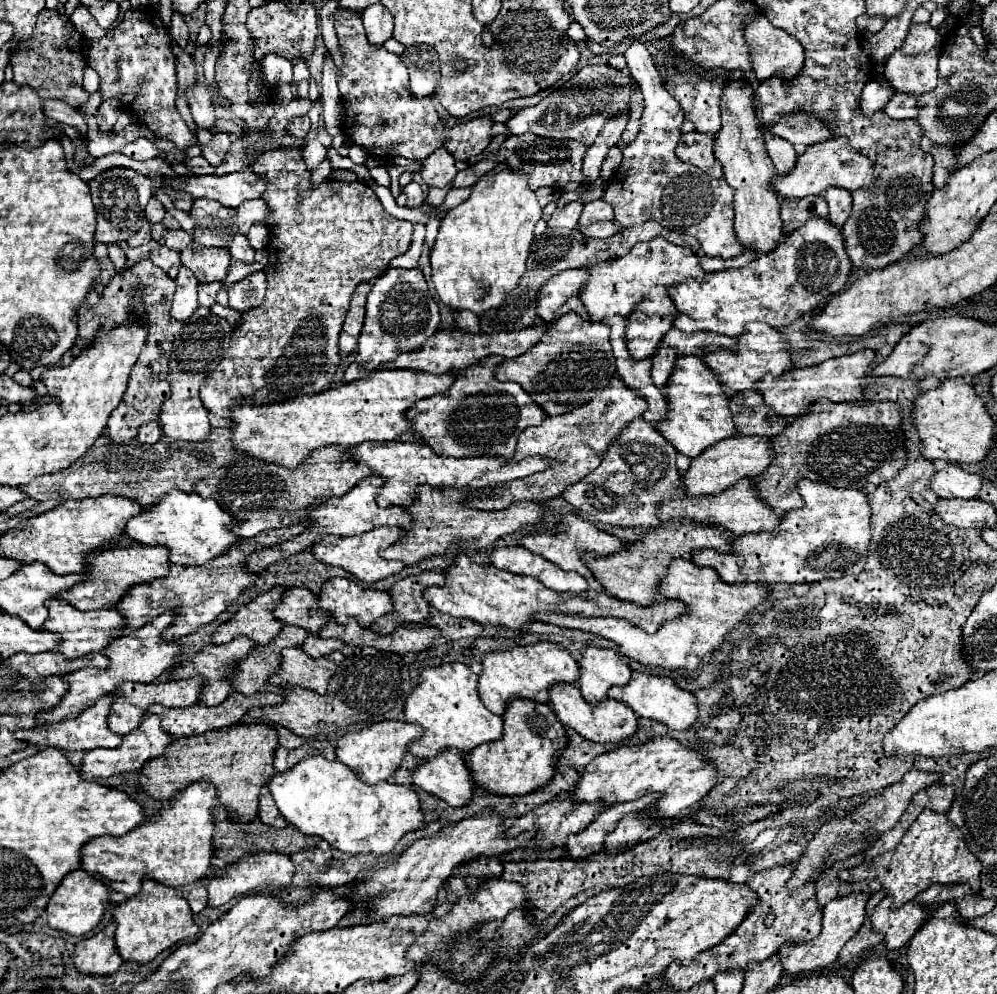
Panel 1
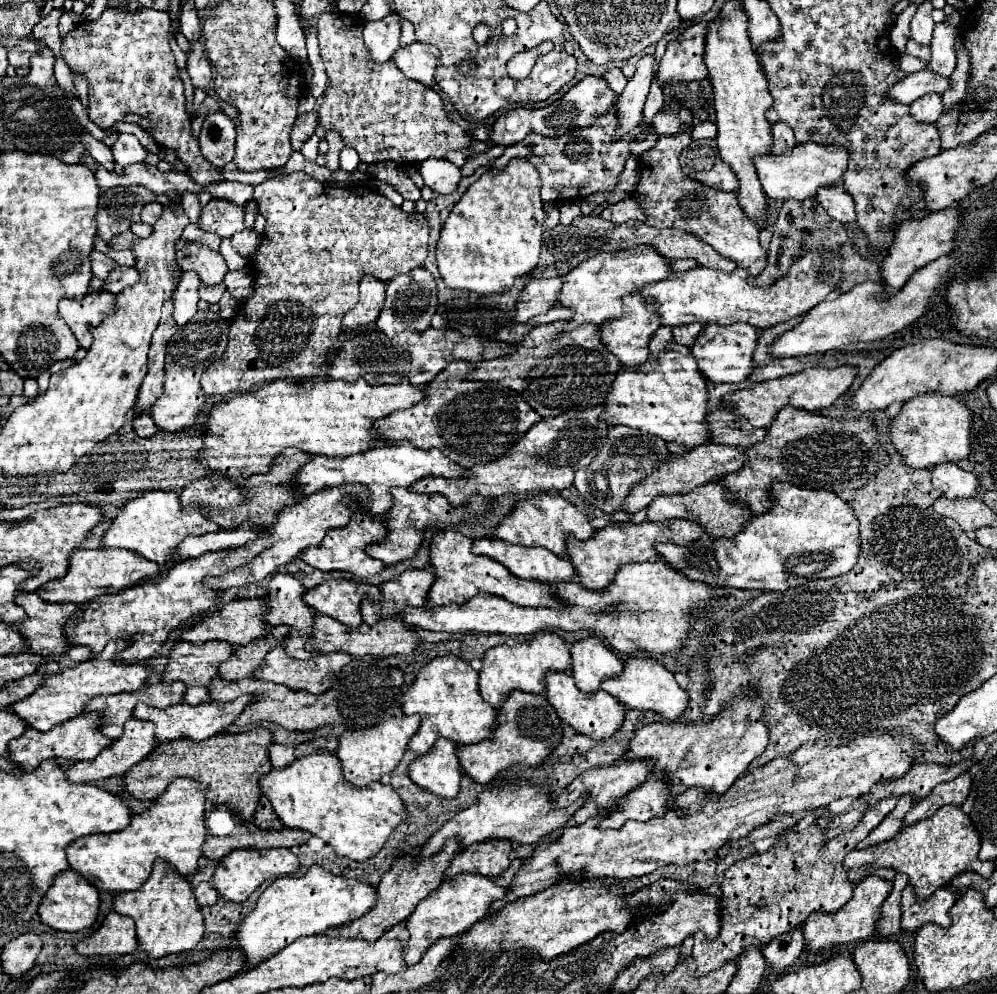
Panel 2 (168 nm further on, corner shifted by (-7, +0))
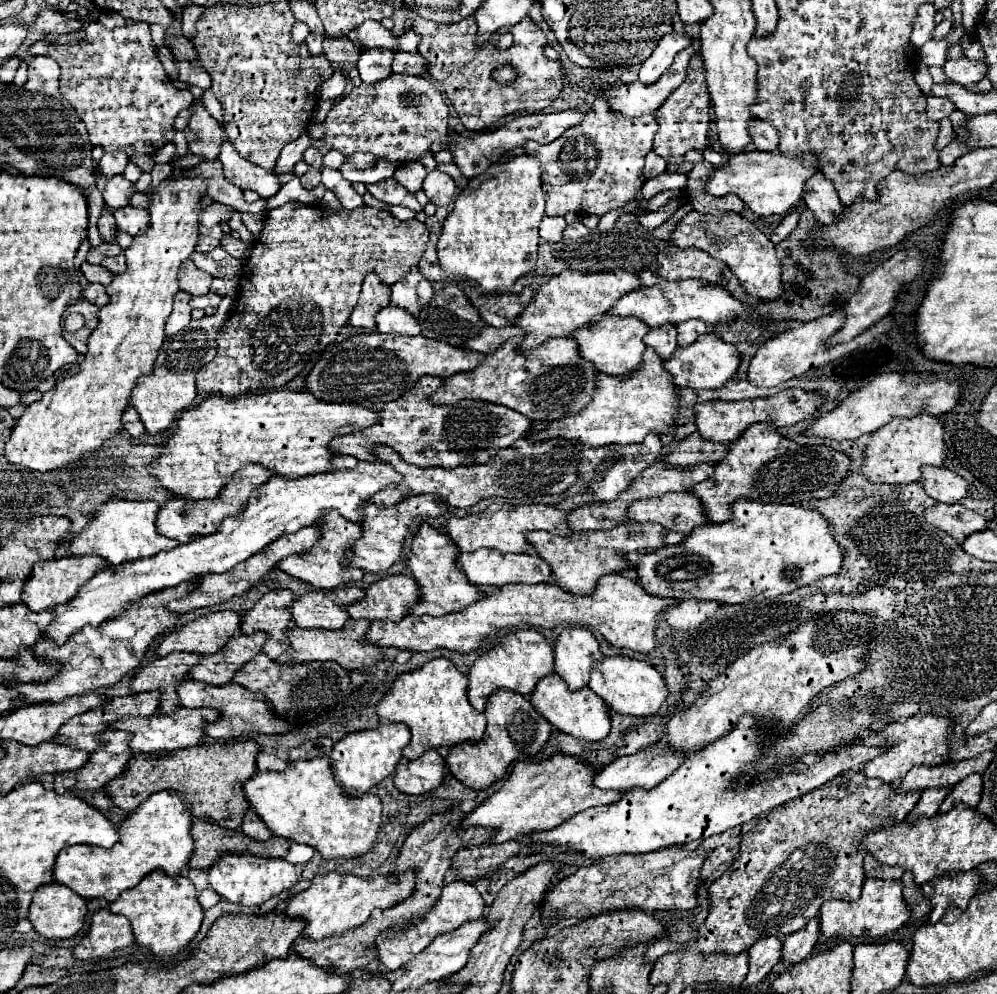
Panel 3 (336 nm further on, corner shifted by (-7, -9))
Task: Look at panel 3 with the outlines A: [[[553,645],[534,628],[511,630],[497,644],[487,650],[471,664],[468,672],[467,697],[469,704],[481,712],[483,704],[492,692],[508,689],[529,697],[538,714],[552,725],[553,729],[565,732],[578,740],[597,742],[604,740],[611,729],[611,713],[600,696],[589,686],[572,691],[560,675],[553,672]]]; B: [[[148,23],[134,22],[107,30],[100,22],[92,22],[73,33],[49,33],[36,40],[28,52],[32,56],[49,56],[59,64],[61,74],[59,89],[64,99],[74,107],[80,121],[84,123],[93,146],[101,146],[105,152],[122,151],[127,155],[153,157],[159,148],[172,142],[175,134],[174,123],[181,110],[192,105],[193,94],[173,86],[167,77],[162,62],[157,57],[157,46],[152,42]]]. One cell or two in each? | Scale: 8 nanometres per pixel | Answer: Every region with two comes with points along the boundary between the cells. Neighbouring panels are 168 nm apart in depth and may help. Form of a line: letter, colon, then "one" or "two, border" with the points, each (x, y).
A: two, border (552, 670), (535, 684), (529, 696)
B: one

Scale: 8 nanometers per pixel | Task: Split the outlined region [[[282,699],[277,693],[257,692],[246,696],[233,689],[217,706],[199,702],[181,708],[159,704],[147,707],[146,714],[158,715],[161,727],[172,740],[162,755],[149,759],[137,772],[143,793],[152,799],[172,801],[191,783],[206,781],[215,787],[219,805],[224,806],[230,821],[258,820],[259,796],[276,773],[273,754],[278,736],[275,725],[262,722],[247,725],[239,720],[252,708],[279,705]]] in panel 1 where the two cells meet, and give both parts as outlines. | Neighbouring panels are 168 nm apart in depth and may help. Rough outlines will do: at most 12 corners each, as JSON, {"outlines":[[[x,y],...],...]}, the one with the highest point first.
{"outlines":[[[234,689],[220,705],[150,705],[171,738],[200,736],[238,724],[248,710],[283,697]],[[275,725],[172,738],[137,772],[172,801],[212,783],[230,821],[258,820]]]}

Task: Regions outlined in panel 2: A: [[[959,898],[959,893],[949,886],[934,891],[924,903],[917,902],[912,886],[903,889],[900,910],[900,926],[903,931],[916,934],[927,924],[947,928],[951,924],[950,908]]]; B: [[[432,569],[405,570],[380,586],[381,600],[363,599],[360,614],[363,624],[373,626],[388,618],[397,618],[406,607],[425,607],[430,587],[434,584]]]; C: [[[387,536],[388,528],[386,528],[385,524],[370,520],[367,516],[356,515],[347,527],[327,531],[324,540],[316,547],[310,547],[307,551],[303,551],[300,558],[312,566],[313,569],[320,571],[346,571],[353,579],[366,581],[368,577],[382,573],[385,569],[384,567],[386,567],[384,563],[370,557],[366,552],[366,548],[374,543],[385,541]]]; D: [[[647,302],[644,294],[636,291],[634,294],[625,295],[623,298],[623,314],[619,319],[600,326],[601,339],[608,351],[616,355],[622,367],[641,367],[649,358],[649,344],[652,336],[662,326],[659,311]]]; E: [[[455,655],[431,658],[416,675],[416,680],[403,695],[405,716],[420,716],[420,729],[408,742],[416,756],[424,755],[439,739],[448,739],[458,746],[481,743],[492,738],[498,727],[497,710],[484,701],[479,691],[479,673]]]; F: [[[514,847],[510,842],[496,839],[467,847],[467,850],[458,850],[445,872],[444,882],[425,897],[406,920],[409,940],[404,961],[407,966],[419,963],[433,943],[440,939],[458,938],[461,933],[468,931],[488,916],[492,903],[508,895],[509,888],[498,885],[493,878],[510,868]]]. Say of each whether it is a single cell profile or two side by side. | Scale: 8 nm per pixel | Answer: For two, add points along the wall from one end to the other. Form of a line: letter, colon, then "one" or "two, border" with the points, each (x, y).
A: one
B: one
C: one
D: one
E: one
F: two, border (446, 877), (456, 876), (460, 873), (476, 873), (492, 878)

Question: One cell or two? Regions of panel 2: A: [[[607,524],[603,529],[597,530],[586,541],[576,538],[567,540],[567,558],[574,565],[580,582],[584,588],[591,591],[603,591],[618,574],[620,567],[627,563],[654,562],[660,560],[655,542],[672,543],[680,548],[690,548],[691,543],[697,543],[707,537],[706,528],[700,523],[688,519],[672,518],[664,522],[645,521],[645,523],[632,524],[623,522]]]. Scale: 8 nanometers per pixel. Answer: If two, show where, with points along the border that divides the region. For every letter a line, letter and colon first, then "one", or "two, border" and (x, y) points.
A: one

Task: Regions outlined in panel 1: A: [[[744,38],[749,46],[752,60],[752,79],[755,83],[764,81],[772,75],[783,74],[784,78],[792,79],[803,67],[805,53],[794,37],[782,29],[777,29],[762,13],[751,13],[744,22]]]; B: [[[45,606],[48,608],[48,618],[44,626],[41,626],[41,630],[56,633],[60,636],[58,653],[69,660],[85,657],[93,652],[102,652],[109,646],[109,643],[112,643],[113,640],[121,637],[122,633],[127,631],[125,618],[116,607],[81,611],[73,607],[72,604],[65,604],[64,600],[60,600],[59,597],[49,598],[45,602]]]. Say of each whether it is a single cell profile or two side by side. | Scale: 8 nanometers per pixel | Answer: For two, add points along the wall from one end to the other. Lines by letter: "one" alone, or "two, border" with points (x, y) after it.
A: one
B: one

